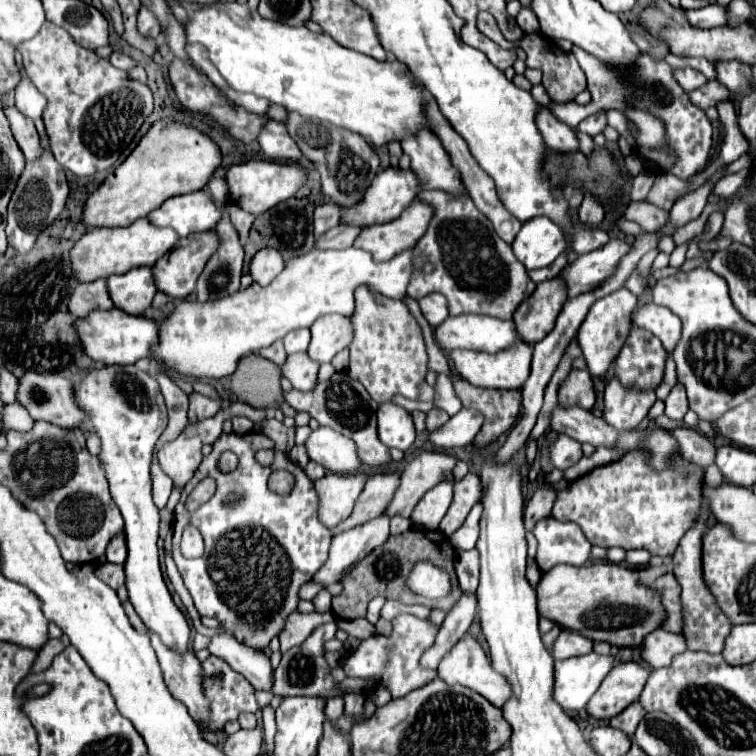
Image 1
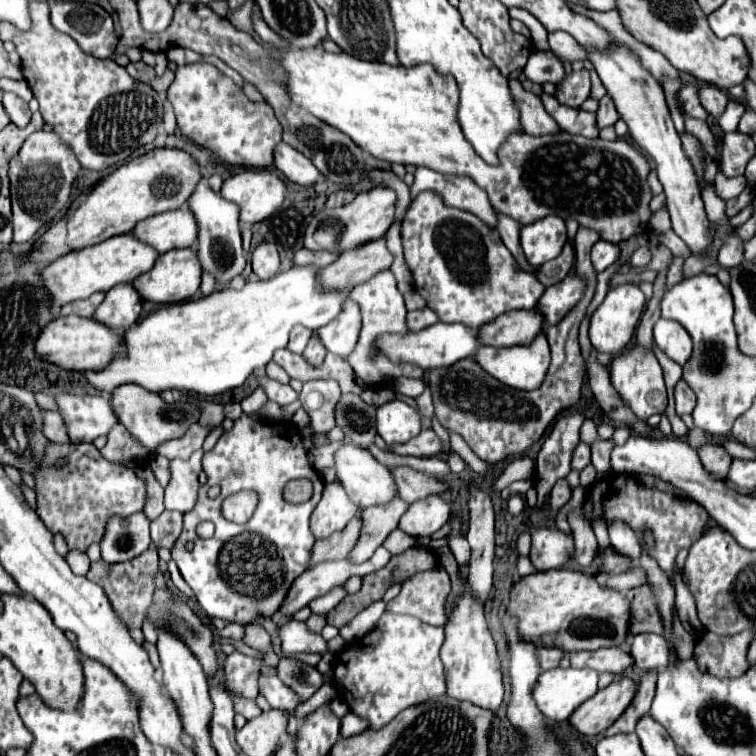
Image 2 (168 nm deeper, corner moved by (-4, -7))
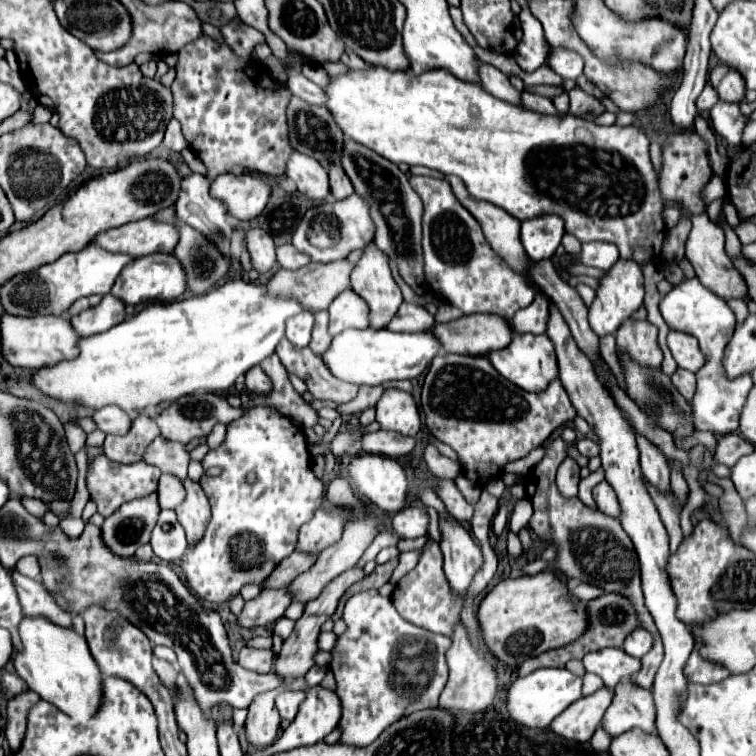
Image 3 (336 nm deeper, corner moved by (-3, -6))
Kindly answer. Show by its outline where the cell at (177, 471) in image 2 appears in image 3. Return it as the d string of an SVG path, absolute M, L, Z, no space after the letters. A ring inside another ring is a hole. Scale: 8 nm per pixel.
M185 480L183 484L187 488L187 498L175 512L177 512L179 524L185 530L189 546L195 546L207 530L207 524L211 520L211 510L209 510L207 496L203 494L199 484L195 484L191 480Z

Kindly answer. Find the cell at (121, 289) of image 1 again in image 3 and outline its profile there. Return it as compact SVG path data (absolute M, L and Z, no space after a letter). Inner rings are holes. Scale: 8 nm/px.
M107 294L99 302L99 306L93 306L93 308L73 316L69 322L75 328L75 332L81 334L81 338L85 338L85 336L93 336L93 334L105 332L105 330L113 328L115 324L119 324L123 320L125 320L123 302L117 302L115 296Z

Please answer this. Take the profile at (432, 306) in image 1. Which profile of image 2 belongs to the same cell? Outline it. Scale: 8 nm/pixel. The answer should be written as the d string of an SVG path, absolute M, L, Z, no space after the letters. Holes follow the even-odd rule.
M424 307L424 309L418 309L418 311L410 311L406 321L408 321L410 331L422 331L424 327L430 327L430 325L438 323L440 317L430 307Z

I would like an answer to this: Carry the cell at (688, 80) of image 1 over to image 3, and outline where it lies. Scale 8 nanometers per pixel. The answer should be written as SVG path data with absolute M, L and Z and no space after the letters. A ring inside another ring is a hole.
M719 100L713 108L711 108L711 124L713 130L723 136L727 140L729 146L737 146L741 144L741 134L743 128L747 126L751 118L743 116L739 110L739 104L729 104Z

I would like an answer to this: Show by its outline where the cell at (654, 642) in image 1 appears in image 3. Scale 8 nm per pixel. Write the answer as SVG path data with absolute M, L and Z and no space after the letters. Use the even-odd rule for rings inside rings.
M635 628L635 630L625 638L623 650L625 650L629 656L643 658L643 656L647 654L647 650L651 650L651 642L653 642L653 636L651 636L647 630Z

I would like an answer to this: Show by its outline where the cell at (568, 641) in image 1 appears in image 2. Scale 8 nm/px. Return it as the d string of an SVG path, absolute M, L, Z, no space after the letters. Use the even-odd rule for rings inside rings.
M608 647L600 651L574 651L570 653L572 667L596 667L596 671L612 671L622 673L626 667L634 663L632 655L620 647Z

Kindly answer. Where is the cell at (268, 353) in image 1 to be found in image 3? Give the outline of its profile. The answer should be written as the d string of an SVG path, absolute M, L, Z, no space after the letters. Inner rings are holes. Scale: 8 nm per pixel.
M283 338L275 350L275 354L281 358L287 372L299 376L313 398L317 400L331 400L337 404L351 402L357 396L357 386L351 386L347 382L339 382L327 366L323 366L323 360L315 356L309 348L297 348L287 338Z

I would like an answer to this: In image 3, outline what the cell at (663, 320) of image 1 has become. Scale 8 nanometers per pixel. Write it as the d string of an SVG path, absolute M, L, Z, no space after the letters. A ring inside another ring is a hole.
M671 330L669 336L667 336L667 344L671 348L671 354L673 354L677 366L681 366L689 372L697 372L705 366L707 358L699 348L697 338L693 338L689 334L683 334L683 332Z

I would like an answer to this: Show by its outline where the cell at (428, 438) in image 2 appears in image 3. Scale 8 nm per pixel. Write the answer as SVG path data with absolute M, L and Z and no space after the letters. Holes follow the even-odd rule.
M377 430L377 432L365 434L361 438L361 446L363 446L363 452L367 452L367 454L383 454L389 458L395 458L395 456L403 458L413 450L415 438L401 436L401 434L395 434L389 430Z

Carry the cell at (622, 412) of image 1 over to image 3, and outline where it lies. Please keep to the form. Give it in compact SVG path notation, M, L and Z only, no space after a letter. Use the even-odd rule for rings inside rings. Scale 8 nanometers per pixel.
M625 320L617 330L617 348L641 366L659 366L663 358L657 344L657 326L649 320Z

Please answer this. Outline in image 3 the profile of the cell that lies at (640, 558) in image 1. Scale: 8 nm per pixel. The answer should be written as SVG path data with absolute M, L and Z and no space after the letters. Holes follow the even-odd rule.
M605 480L593 488L593 500L601 512L611 514L611 516L619 516L619 502L615 498L615 492L611 490L611 486Z

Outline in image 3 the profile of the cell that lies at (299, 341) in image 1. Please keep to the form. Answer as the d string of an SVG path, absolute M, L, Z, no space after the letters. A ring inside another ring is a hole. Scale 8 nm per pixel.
M301 312L301 314L287 320L285 336L295 346L307 346L311 340L311 330L313 330L313 314Z

